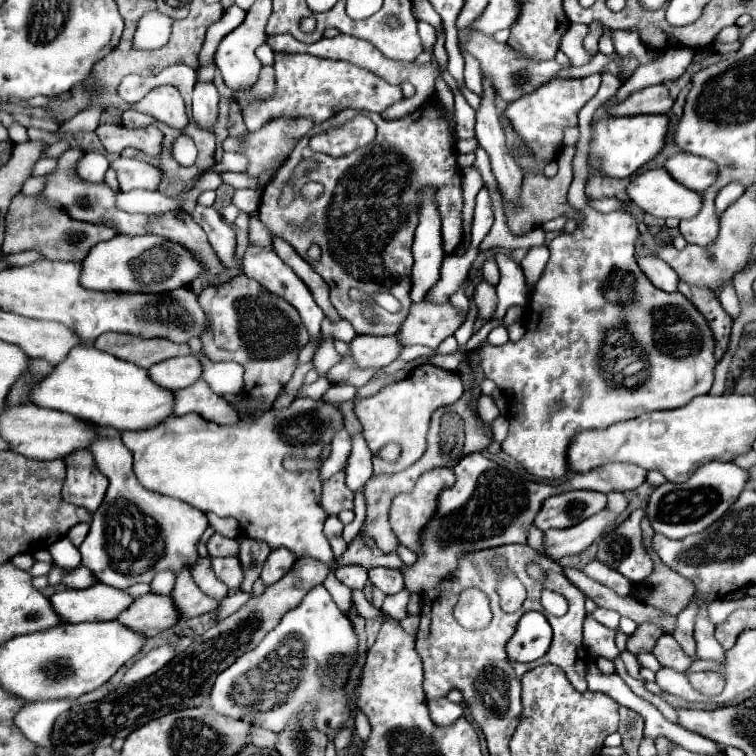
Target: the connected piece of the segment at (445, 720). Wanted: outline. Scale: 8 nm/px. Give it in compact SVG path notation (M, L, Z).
M440 697L440 699L434 699L434 701L428 701L428 709L430 709L430 717L436 725L450 725L454 723L458 717L464 715L462 707L448 701L446 697Z

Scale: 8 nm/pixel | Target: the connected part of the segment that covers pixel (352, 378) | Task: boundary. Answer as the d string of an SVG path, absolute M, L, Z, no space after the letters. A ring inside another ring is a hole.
M334 341L334 345L338 353L342 356L342 361L338 365L334 365L328 373L328 381L330 383L348 383L348 385L354 385L358 387L358 383L368 383L378 371L382 369L362 369L356 365L356 361L352 359L350 355L350 347L343 341Z

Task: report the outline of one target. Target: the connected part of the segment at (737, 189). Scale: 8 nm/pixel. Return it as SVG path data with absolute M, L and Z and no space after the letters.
M732 181L730 185L722 187L722 189L718 191L718 197L716 197L716 213L720 215L720 213L722 213L730 203L734 203L742 193L744 193L744 185L742 185L740 181Z

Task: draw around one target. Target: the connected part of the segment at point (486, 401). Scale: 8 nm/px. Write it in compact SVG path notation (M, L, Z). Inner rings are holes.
M482 395L482 397L480 397L480 401L478 401L478 411L480 411L482 419L488 421L488 423L492 423L492 421L500 415L496 403L494 403L492 397L488 397L488 395Z

